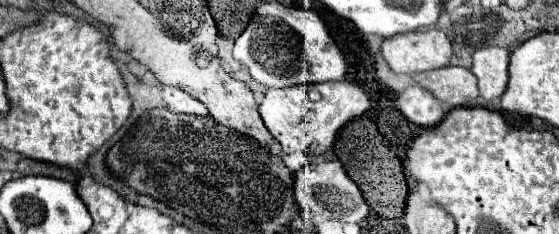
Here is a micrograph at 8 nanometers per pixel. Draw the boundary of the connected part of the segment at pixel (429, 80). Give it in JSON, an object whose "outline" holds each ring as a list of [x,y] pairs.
{"outline":[[[446,66],[424,74],[414,74],[412,78],[452,108],[472,106],[474,98],[480,96],[476,76],[472,70],[462,66]]]}

